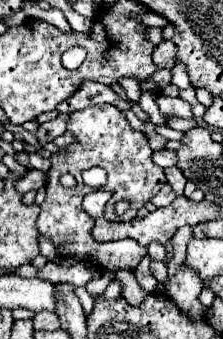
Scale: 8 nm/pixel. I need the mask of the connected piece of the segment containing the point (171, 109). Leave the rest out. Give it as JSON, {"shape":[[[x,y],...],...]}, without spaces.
{"shape":[[[157,94],[155,96],[155,102],[159,106],[159,110],[165,114],[165,116],[179,116],[179,118],[193,118],[193,112],[191,112],[191,106],[181,100],[181,98],[169,98],[169,96],[163,96],[163,94]]]}

